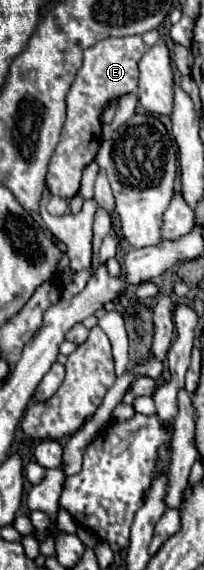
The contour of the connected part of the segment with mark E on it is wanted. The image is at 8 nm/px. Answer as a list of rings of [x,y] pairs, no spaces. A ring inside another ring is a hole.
[[[140,36],[106,38],[84,52],[84,64],[78,70],[76,80],[66,96],[66,104],[70,104],[70,112],[62,126],[60,142],[48,164],[46,186],[50,188],[52,194],[70,200],[78,192],[82,170],[94,160],[94,156],[100,148],[100,142],[102,142],[102,130],[100,130],[102,108],[110,100],[122,96],[122,94],[128,94],[136,88],[138,62],[144,52],[146,52],[146,46]]]

